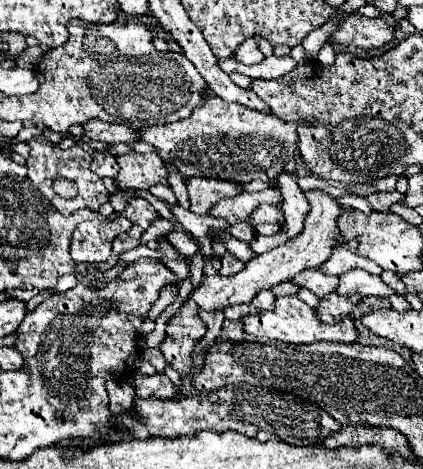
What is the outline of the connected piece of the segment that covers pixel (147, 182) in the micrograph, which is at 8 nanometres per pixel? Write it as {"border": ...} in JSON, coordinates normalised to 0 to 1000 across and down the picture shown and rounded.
{"border":[[[371,324],[357,328],[296,328],[277,333],[281,345],[281,371],[272,380],[277,397],[291,405],[314,401],[314,405],[352,405],[366,388],[395,392],[395,358]]]}

